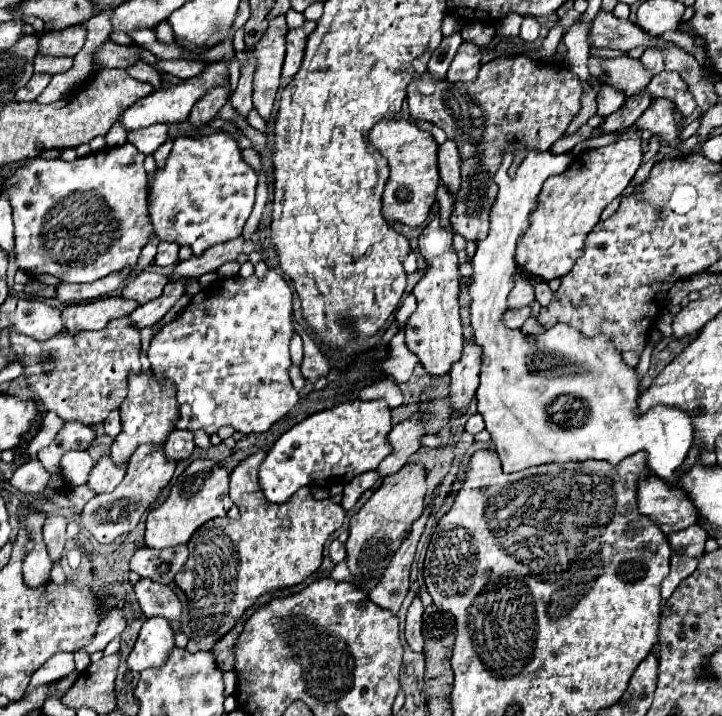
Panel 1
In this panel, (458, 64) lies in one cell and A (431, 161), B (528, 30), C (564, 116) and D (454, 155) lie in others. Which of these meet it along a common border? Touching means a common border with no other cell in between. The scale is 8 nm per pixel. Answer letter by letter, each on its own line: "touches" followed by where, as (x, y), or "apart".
A: apart
B: apart
C: touches (465, 81)
D: apart

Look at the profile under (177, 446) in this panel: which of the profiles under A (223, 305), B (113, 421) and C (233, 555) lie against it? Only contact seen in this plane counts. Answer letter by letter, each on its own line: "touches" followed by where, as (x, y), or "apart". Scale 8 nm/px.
A: touches (185, 429)
B: apart
C: apart

